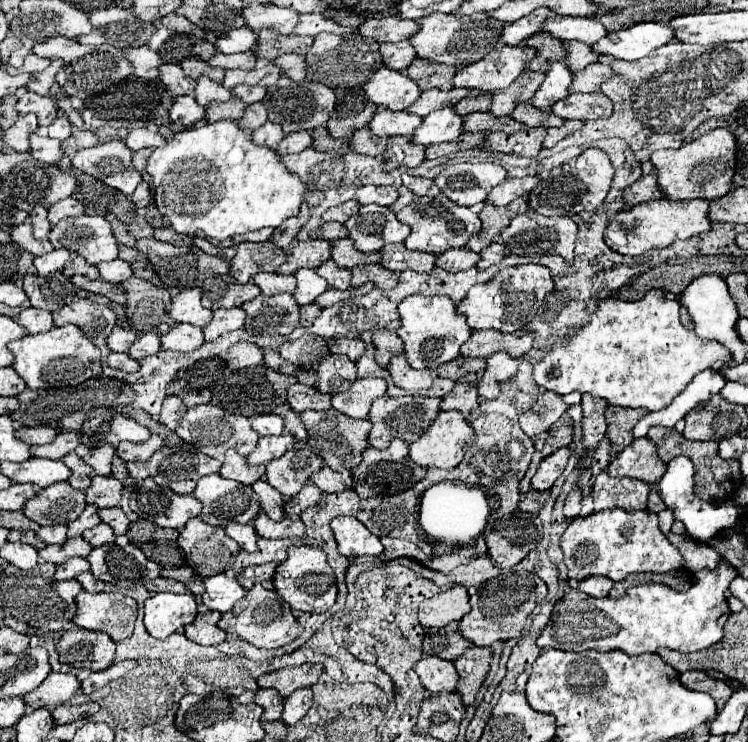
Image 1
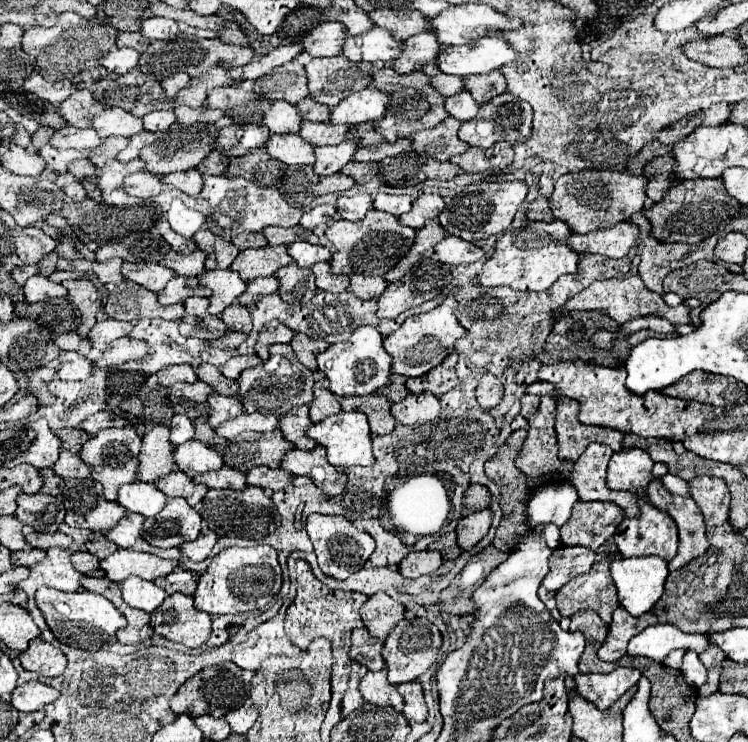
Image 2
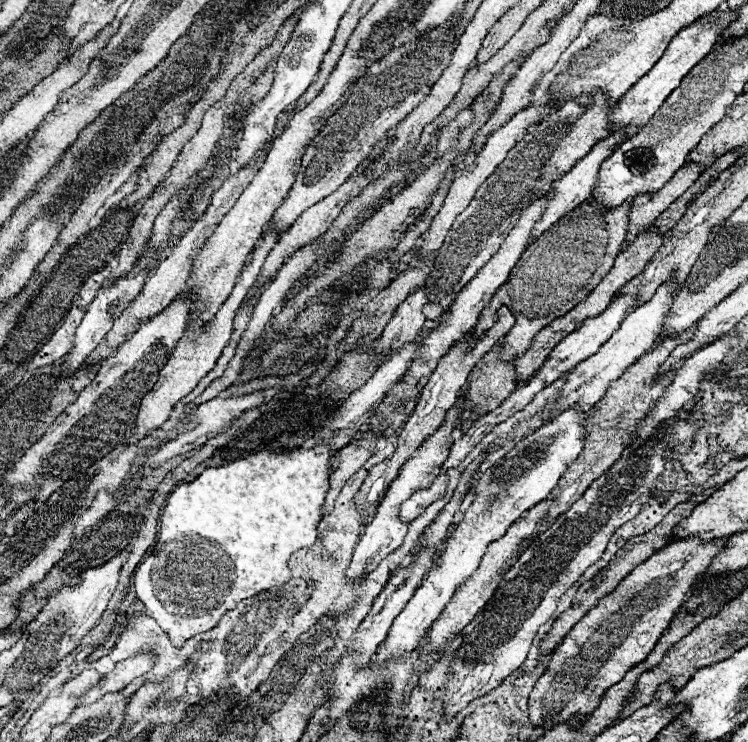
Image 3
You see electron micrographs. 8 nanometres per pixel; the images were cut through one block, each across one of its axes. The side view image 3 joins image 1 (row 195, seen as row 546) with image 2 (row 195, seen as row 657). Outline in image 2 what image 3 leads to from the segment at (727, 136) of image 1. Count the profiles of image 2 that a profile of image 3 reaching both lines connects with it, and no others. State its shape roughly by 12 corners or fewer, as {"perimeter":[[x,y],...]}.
{"perimeter":[[580,170],[550,208],[576,234],[644,208],[646,176]]}

